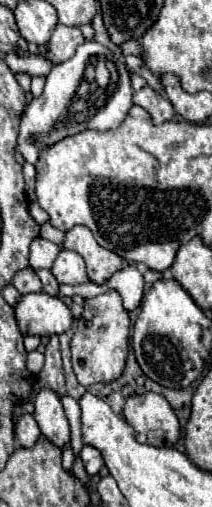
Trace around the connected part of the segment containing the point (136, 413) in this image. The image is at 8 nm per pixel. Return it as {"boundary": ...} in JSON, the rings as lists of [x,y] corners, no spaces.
{"boundary":[[[146,392],[142,396],[130,396],[126,400],[126,406],[124,406],[124,418],[126,422],[136,430],[136,440],[142,442],[142,444],[150,444],[150,446],[174,446],[180,438],[180,422],[178,422],[178,416],[174,414],[172,406],[168,404],[168,400],[160,394],[154,394],[154,392]]]}

